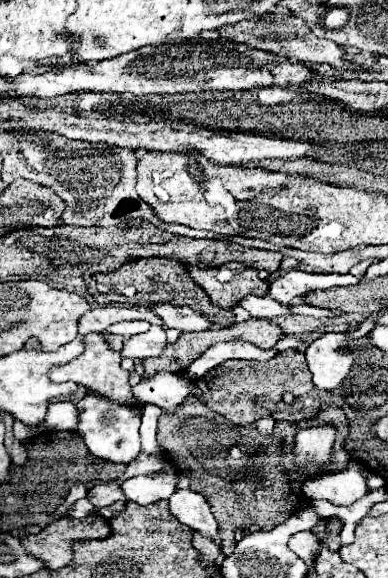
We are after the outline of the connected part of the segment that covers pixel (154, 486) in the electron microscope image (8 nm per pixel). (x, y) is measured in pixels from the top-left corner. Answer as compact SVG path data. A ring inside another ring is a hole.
M135 476L121 484L121 490L125 492L127 500L133 500L137 504L153 504L157 500L167 500L175 492L177 480L173 476Z

